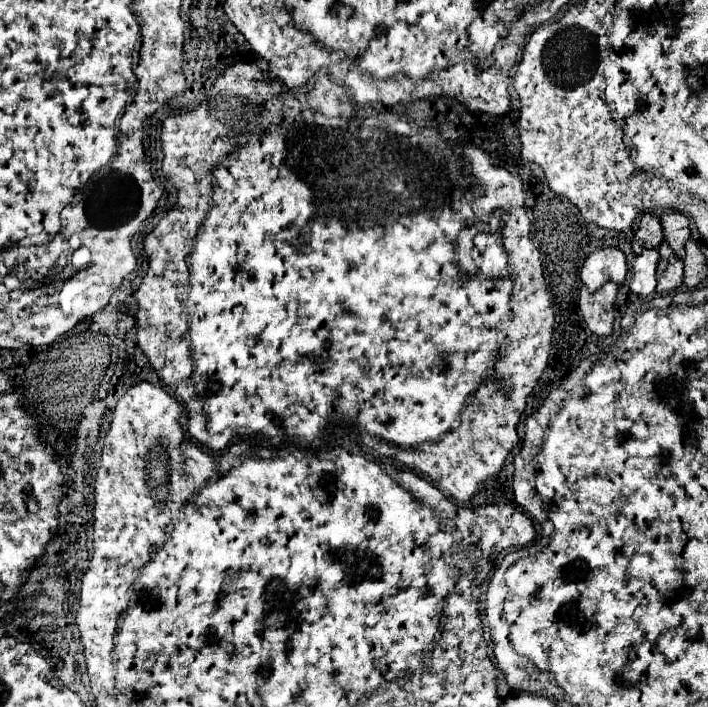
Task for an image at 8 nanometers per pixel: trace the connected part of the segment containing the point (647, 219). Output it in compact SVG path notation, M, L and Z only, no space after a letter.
M644 213L640 227L632 239L632 251L638 255L642 249L656 249L662 241L662 227L660 227L660 217L654 213Z

